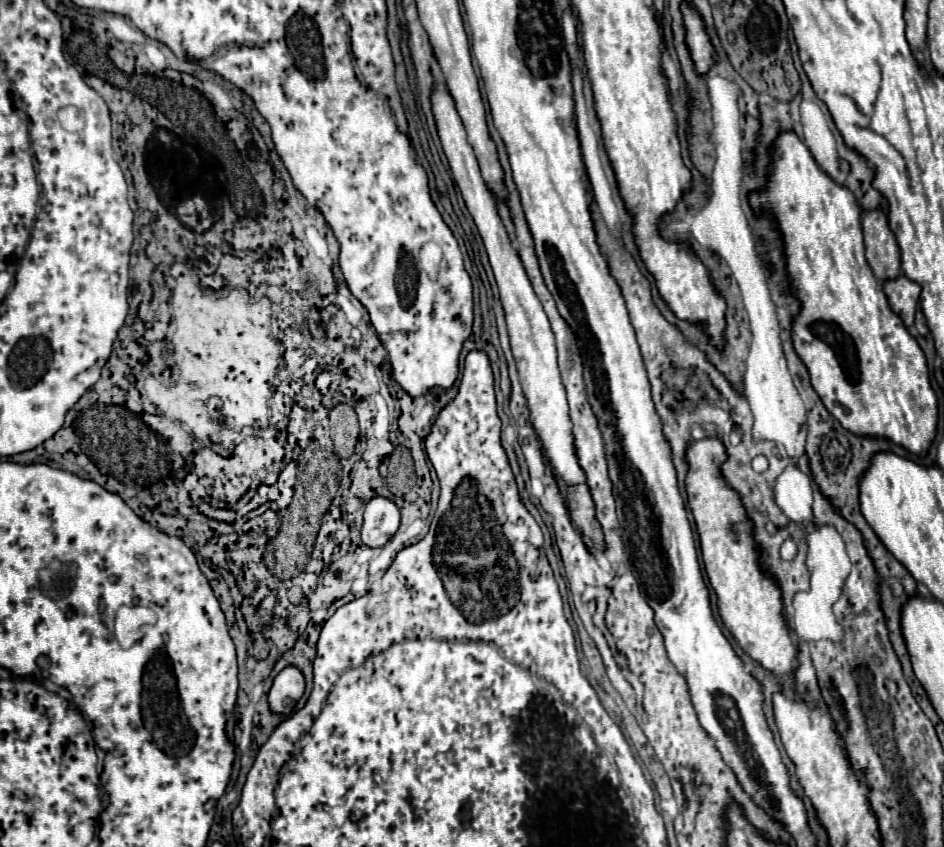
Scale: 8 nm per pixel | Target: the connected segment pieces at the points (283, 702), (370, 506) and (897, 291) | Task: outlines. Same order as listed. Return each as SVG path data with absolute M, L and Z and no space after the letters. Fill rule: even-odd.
M296 667L282 669L270 691L268 691L268 705L272 713L278 715L290 715L298 699L304 695L304 677Z
M376 495L366 503L362 541L368 547L386 545L398 531L398 527L400 527L400 509L392 499Z
M900 275L898 279L884 283L884 293L894 313L904 321L906 327L912 327L914 313L918 307L918 297L920 297L920 285L910 281L906 275Z

